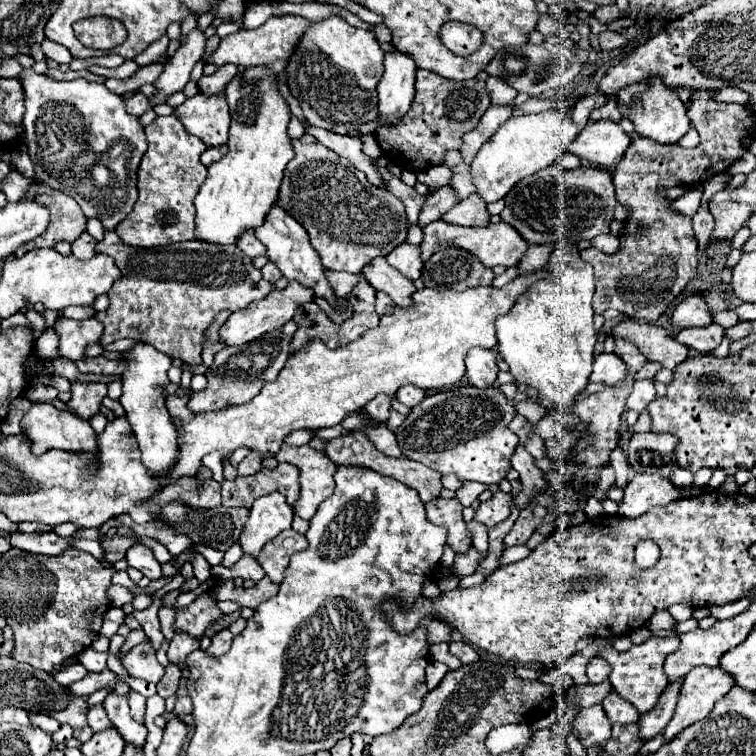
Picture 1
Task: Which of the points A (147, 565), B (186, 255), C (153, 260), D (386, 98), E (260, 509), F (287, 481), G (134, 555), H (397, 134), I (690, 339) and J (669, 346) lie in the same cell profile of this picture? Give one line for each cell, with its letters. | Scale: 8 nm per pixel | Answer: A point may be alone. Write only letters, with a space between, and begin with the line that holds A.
A G
B C
D
E
F
H
I
J

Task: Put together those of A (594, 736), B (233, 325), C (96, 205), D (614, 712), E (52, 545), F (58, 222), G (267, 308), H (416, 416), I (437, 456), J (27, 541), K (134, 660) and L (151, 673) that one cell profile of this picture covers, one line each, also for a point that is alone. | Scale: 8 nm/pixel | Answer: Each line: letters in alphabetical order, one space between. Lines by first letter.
A
B G
C
D
E J
F
H I
K L

